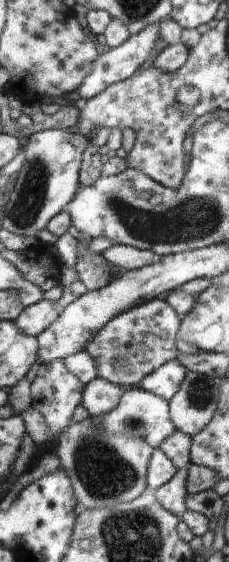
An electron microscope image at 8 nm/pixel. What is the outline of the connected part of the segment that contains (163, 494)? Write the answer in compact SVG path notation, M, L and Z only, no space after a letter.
M188 467L178 469L166 484L162 484L154 492L158 504L168 512L172 512L178 519L182 519L182 514L187 510L185 506L185 499L188 494L186 472L188 472Z

